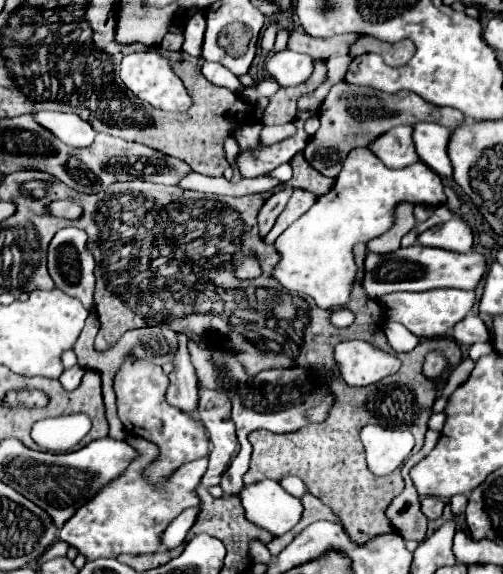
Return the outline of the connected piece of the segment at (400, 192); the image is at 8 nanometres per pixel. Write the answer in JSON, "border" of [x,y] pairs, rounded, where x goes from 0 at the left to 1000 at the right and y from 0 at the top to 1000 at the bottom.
{"border":[[[730,258],[698,261],[658,334],[634,341],[630,352],[547,418],[559,443],[559,456],[543,470],[547,488],[571,505],[618,516],[630,533],[646,540],[686,533],[710,477],[706,455],[692,455],[692,443],[710,422],[734,422],[781,397],[785,362],[801,352],[825,359],[885,355],[877,310],[841,282],[777,296]]]}

